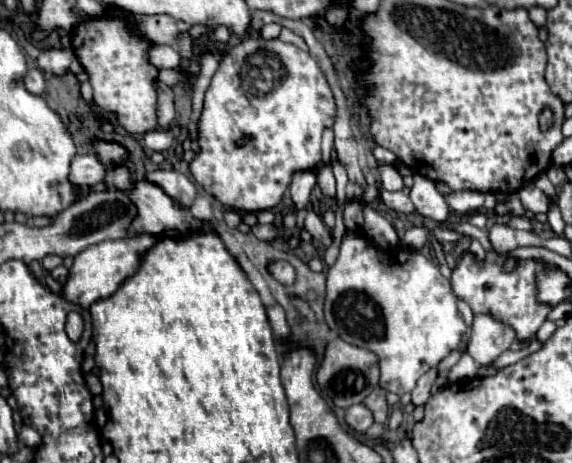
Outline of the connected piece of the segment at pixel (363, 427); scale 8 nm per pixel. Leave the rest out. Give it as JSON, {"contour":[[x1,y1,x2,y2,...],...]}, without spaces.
{"contour":[[355,405,345,411,345,423,349,425,349,429,353,429,357,433,365,433,369,429,369,425,373,423,373,415,371,415,371,411,367,411,367,407]]}

